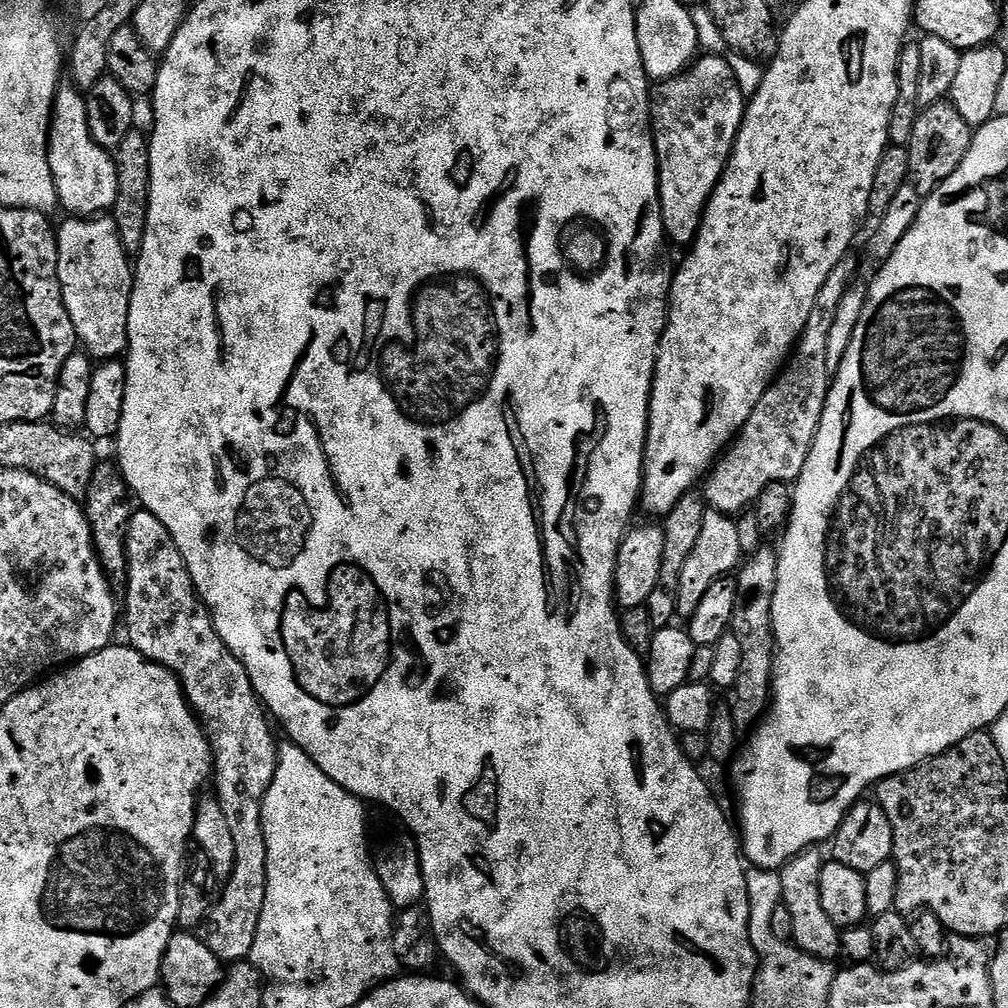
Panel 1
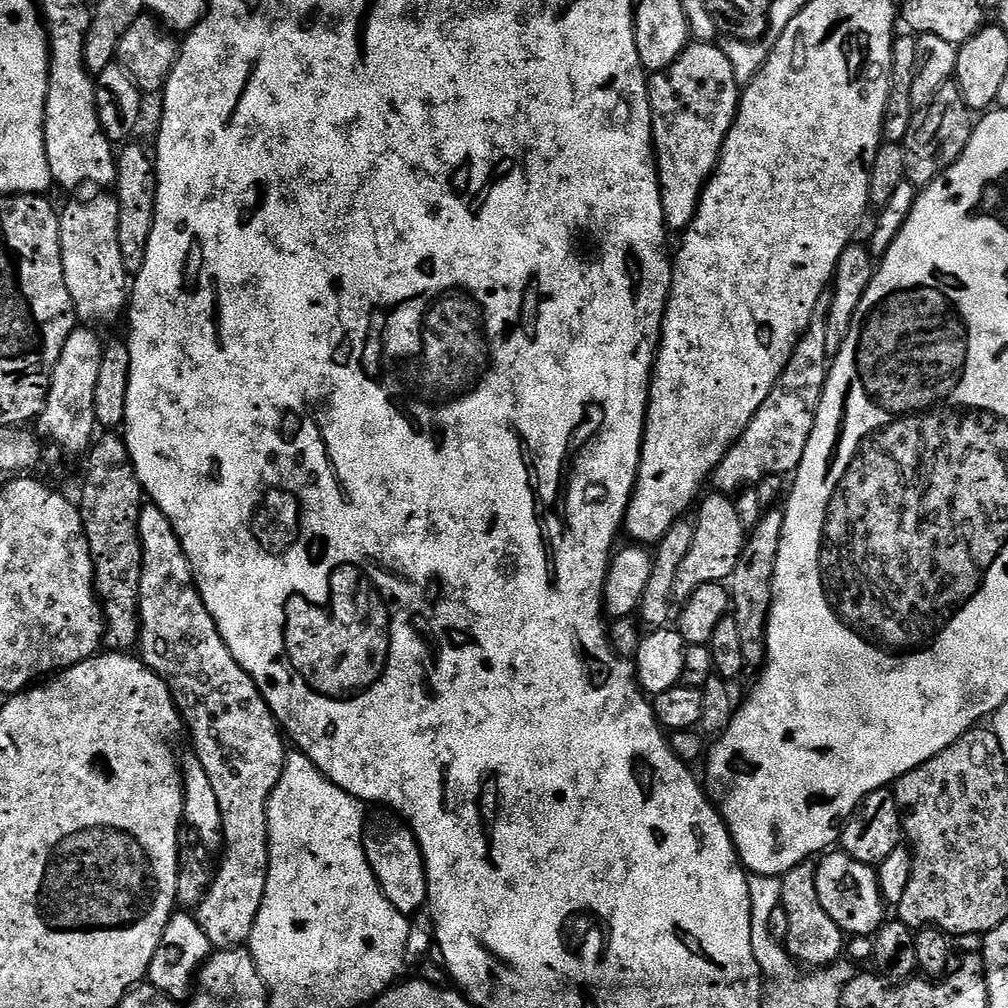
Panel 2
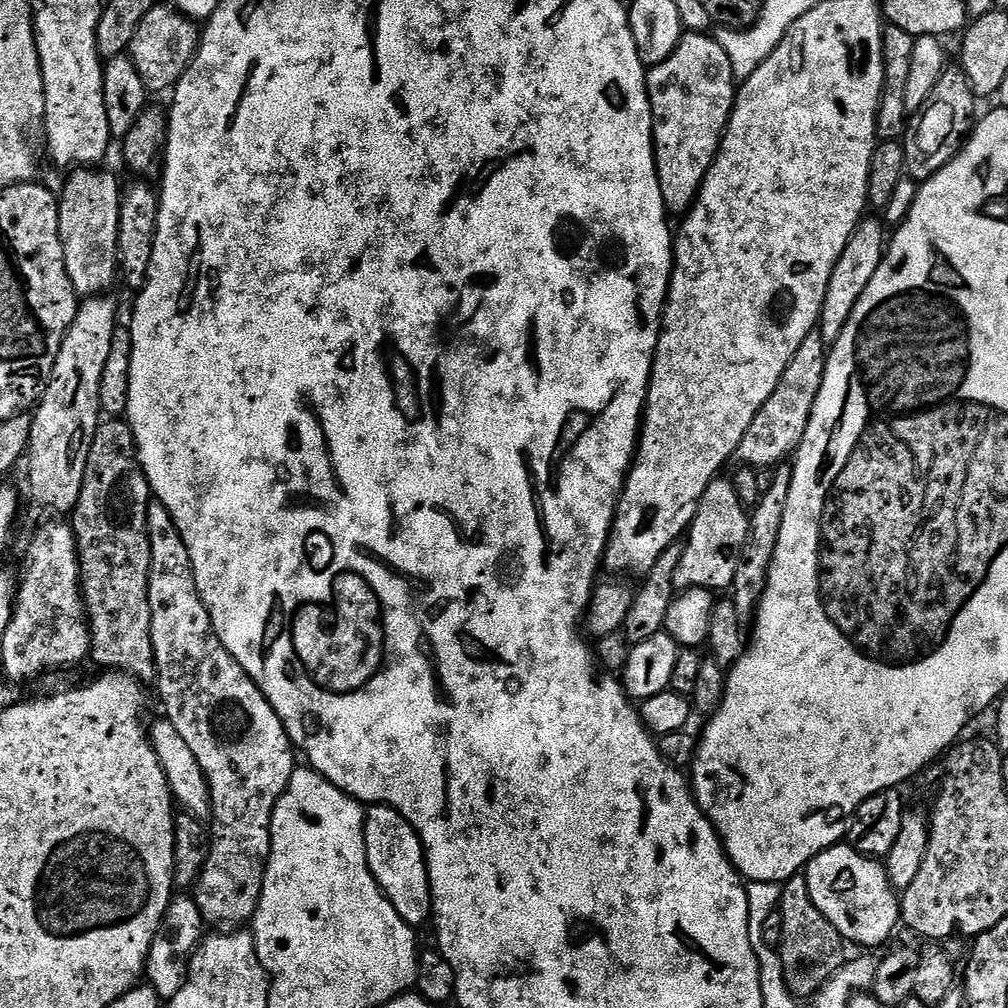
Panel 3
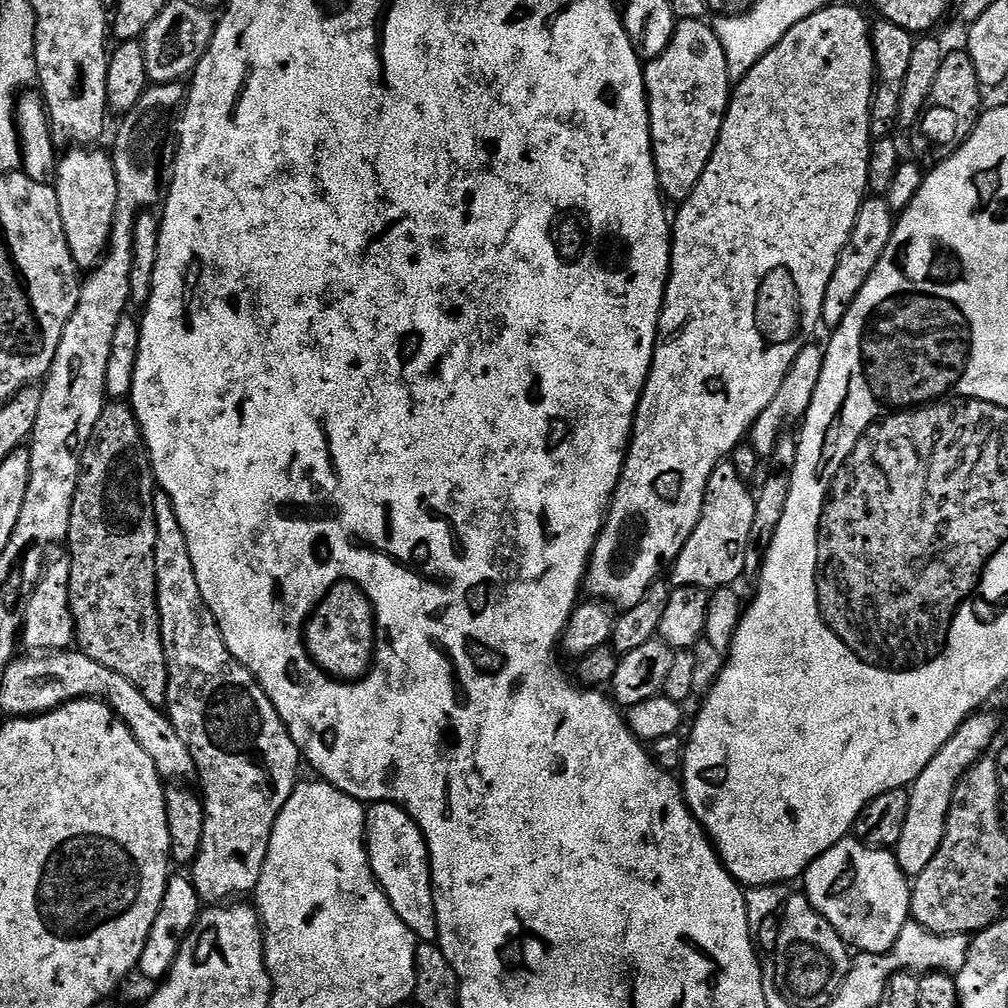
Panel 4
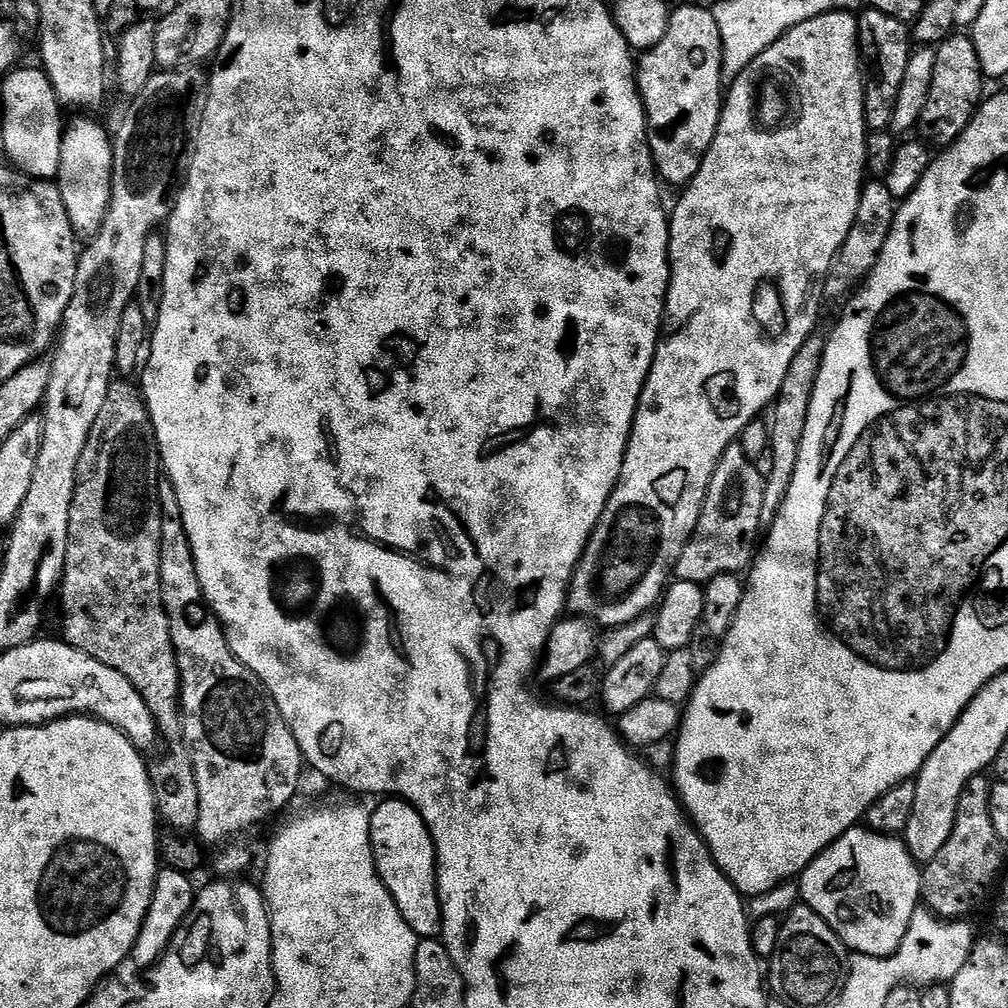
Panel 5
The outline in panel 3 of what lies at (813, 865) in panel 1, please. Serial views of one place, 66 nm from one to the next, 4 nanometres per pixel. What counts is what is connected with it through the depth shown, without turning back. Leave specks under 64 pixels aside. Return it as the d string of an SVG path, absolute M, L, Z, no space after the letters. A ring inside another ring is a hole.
M807 875L792 876L789 880L784 881L780 890L780 907L778 911L780 917L784 919L782 922L782 942L778 949L782 970L784 971L784 981L793 996L811 998L846 963L846 955L844 956L846 941L843 936L838 934L835 926L824 917L822 910L818 910L818 906L814 906L814 902L810 898Z

